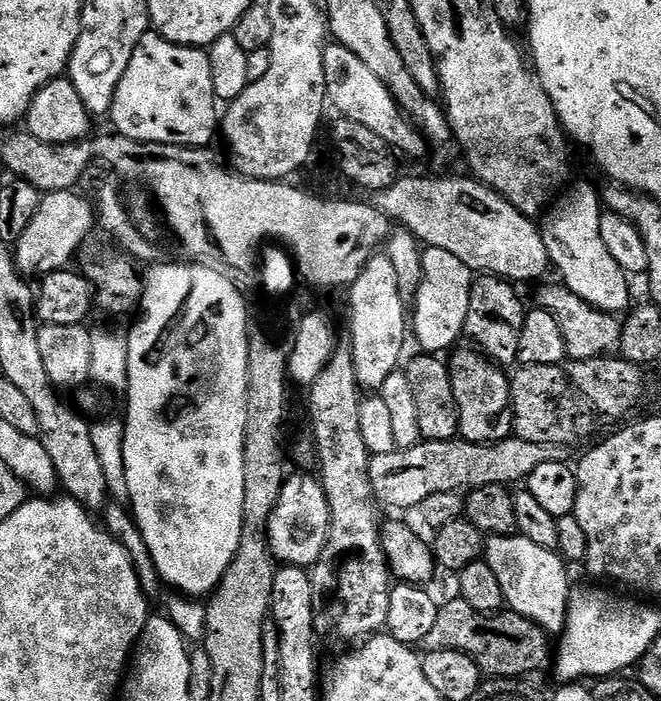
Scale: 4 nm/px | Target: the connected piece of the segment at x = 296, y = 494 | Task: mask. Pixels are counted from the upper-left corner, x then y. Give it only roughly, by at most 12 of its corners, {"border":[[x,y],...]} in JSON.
{"border":[[289,475],[270,514],[268,550],[311,569],[330,510],[315,475]]}

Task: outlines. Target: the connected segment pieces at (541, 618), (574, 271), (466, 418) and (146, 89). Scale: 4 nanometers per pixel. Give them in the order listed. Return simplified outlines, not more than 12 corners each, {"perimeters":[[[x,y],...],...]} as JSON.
{"perimeters":[[[521,536],[483,559],[505,605],[545,634],[567,622],[565,561]],[[571,183],[540,224],[564,286],[604,312],[630,302],[602,241],[599,191]],[[472,346],[446,360],[459,435],[497,444],[514,432],[510,376]],[[154,30],[110,121],[151,144],[208,148],[218,101],[202,48]]]}

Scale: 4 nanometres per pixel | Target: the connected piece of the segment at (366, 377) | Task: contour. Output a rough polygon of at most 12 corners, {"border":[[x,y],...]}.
{"border":[[388,255],[347,292],[354,374],[379,390],[401,367],[406,302]]}

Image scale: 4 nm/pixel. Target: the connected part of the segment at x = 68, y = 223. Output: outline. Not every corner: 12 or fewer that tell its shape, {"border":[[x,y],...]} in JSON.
{"border":[[76,190],[41,195],[14,246],[20,275],[69,267],[95,229],[93,201]]}

